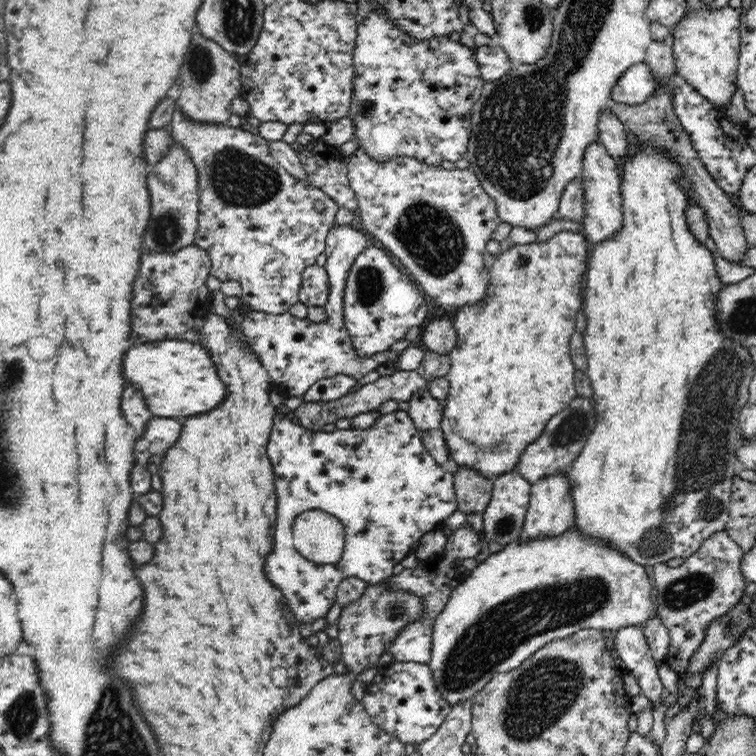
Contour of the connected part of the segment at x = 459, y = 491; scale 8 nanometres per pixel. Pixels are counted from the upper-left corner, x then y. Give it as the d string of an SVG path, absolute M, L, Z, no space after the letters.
M462 465L451 466L452 484L457 497L458 510L483 514L488 507L493 490L492 476L482 476L478 471Z

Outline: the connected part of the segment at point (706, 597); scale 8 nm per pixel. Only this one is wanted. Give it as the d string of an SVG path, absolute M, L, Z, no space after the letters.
M720 530L709 536L682 566L670 568L662 563L652 568L654 614L661 618L671 638L664 662L680 677L688 672L691 658L705 641L709 624L732 612L741 601L746 586L741 568L744 553L725 530Z

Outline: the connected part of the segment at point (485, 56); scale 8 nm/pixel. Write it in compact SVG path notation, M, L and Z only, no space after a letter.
M495 42L476 46L474 55L476 55L476 63L478 63L480 74L485 82L497 82L514 66L506 51Z

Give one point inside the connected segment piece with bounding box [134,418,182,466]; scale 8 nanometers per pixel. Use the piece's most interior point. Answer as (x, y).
(162, 433)

